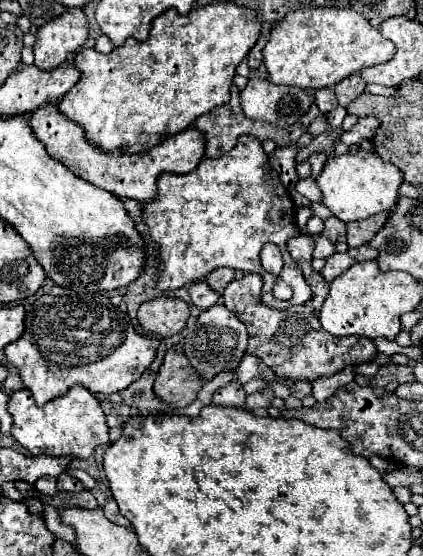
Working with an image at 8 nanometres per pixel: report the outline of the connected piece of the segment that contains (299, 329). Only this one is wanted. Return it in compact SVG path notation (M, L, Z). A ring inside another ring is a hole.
M296 236L288 240L288 252L296 260L296 264L302 268L308 286L312 288L312 300L286 308L282 312L272 310L264 304L260 304L260 292L262 292L262 278L258 274L244 274L240 280L234 280L226 286L222 294L224 306L234 312L248 328L248 354L258 356L268 368L274 370L276 376L288 378L288 380L308 380L314 382L318 376L330 376L344 366L356 366L362 362L370 362L376 356L376 346L372 340L364 336L346 336L338 338L328 334L320 322L318 314L320 308L328 296L328 282L320 272L312 268L312 250L314 240L310 236Z

